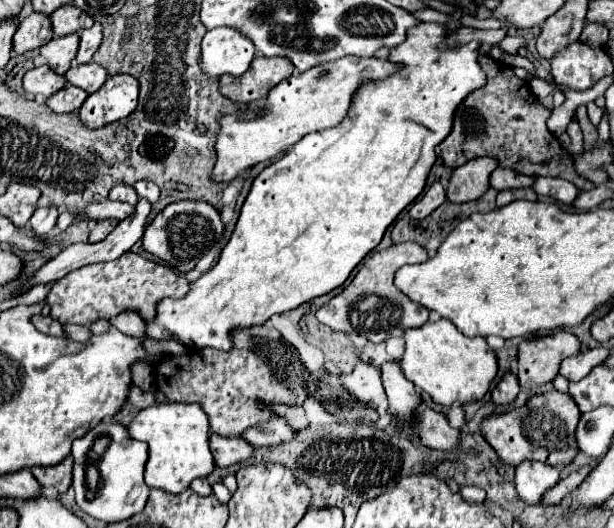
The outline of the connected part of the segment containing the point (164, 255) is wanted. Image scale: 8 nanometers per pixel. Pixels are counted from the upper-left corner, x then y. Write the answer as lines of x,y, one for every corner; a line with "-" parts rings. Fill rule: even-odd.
175,201
167,205
145,229
143,235
143,249
161,261
169,263
173,269
187,273
191,271
197,261
223,237
223,223
219,211
205,203
205,201

